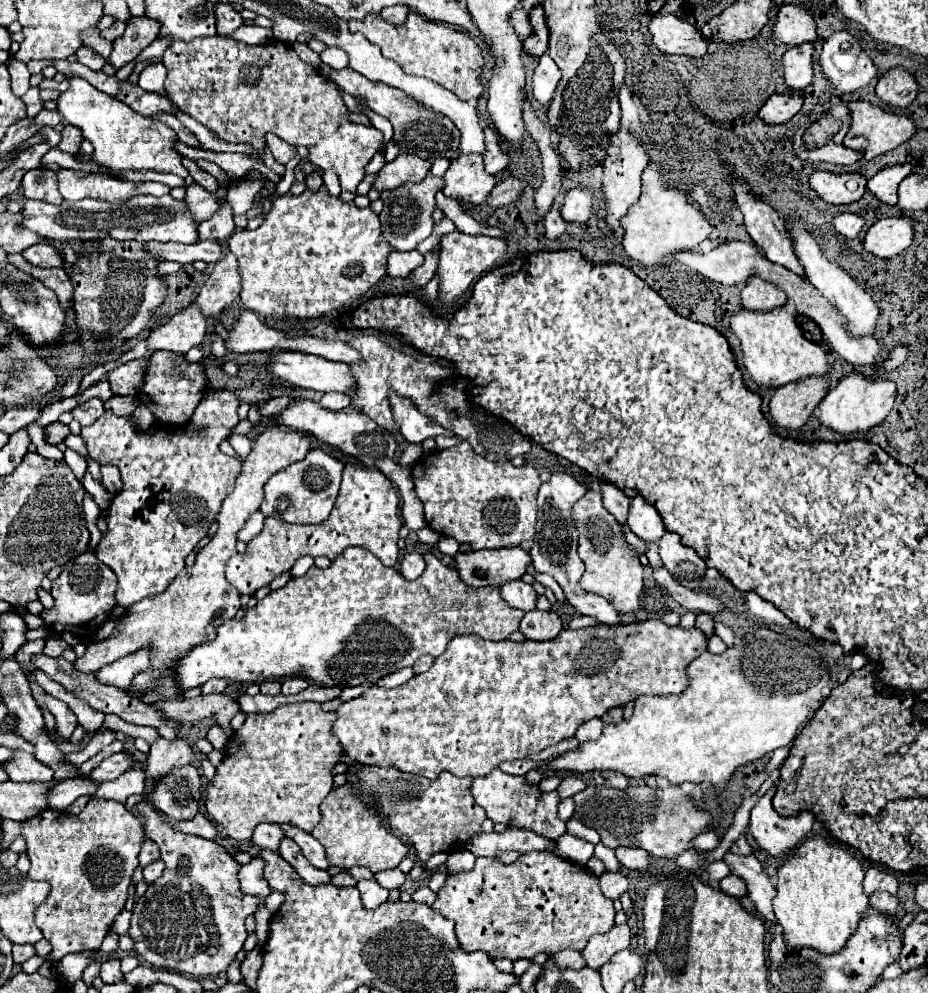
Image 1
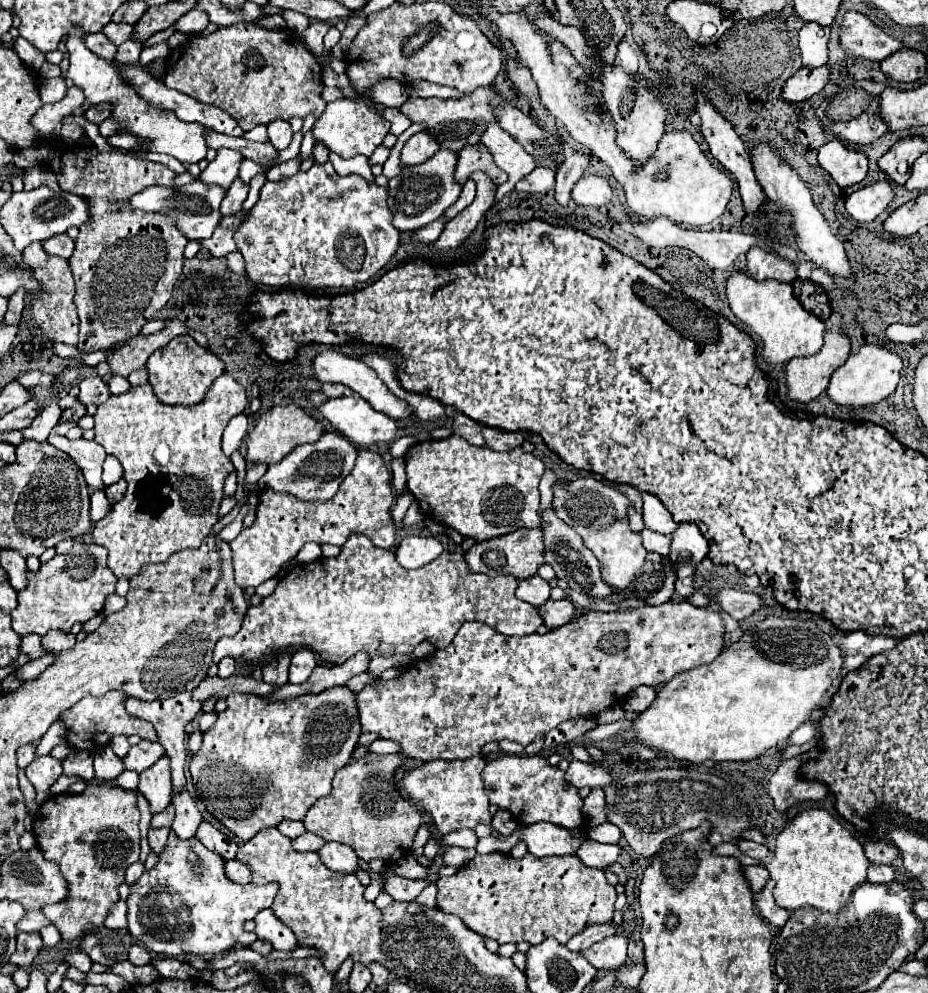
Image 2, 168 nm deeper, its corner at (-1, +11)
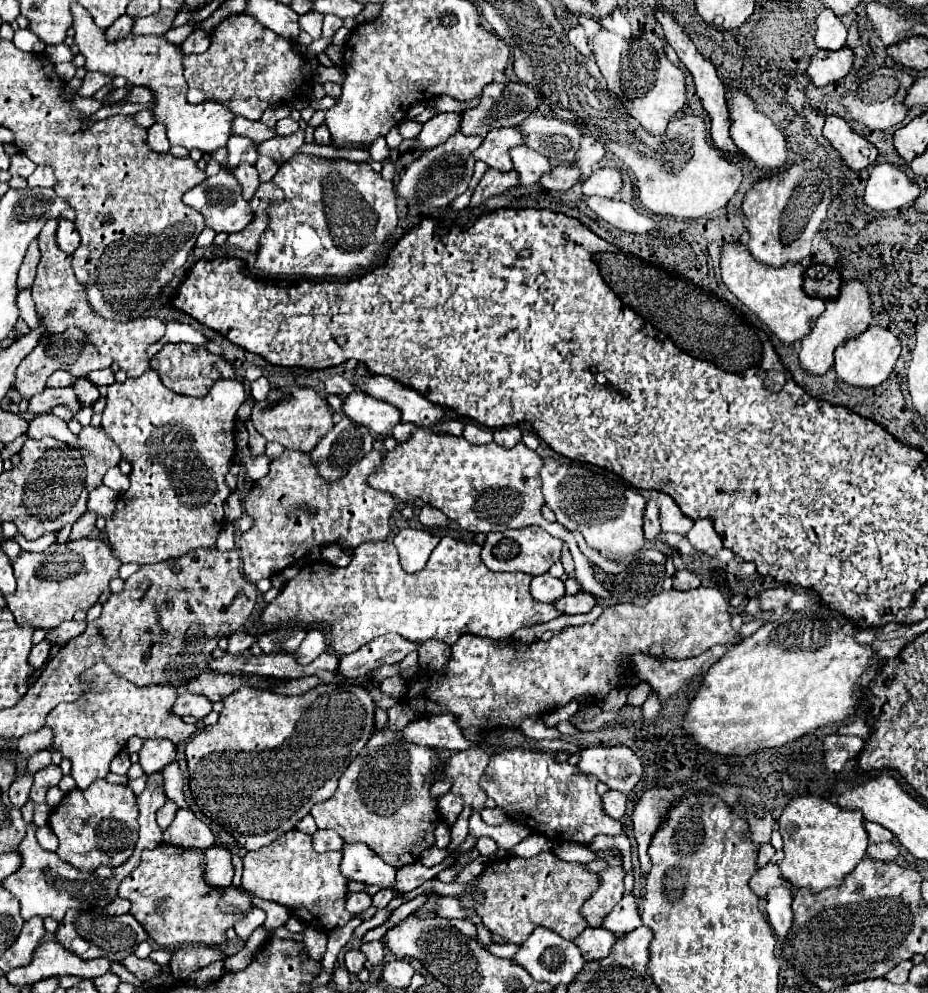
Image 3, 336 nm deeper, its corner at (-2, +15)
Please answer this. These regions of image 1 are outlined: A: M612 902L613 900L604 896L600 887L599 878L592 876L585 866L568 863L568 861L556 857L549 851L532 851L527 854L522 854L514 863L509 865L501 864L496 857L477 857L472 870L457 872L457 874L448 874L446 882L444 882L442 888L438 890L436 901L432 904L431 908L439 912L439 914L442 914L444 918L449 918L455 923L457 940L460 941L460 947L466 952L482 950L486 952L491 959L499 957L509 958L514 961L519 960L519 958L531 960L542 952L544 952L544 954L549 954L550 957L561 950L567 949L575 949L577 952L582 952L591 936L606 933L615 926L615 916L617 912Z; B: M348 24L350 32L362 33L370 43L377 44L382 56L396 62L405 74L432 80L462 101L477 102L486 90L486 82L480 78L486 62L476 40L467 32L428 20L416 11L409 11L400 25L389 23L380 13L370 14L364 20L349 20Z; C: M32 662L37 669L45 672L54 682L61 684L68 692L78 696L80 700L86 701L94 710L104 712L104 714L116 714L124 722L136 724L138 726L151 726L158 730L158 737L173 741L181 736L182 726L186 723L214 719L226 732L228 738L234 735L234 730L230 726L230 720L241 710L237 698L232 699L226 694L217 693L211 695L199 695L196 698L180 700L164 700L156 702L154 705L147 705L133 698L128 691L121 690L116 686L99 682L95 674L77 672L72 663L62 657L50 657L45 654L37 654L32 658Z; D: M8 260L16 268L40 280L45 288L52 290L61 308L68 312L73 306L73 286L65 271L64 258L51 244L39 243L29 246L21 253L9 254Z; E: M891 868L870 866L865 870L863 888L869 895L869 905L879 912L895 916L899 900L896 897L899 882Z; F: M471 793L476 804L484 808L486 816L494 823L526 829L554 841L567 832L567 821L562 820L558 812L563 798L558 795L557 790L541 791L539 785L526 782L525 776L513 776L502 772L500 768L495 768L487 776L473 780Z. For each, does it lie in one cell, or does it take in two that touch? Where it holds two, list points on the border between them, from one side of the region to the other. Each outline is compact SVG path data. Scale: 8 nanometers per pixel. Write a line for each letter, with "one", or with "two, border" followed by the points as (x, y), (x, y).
A: one
B: one
C: two, border (152, 705), (155, 705), (166, 718), (176, 720), (182, 725)
D: two, border (21, 252), (21, 255), (30, 263), (40, 267), (63, 267)
E: two, border (869, 895), (876, 890), (884, 890), (894, 895)
F: one

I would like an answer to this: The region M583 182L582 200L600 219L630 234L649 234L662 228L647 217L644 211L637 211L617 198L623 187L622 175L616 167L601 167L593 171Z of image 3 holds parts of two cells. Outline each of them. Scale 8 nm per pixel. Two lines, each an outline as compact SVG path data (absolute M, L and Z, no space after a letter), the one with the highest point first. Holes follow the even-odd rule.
M601 167L593 171L583 182L583 196L617 198L623 187L622 175L616 167Z
M582 196L582 200L600 219L617 227L621 232L649 234L662 231L662 228L651 217L647 217L644 211L637 211L630 203L624 203L618 198Z

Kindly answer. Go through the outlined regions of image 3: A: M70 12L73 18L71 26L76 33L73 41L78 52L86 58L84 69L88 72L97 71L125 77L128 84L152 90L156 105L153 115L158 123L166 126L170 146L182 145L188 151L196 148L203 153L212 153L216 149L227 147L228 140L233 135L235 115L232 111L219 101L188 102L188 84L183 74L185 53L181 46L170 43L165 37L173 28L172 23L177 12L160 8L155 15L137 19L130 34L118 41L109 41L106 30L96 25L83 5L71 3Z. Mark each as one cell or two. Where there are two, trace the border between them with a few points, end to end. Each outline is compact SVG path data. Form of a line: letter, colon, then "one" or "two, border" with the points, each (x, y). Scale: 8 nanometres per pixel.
A: two, border (131, 32), (148, 34), (164, 35)

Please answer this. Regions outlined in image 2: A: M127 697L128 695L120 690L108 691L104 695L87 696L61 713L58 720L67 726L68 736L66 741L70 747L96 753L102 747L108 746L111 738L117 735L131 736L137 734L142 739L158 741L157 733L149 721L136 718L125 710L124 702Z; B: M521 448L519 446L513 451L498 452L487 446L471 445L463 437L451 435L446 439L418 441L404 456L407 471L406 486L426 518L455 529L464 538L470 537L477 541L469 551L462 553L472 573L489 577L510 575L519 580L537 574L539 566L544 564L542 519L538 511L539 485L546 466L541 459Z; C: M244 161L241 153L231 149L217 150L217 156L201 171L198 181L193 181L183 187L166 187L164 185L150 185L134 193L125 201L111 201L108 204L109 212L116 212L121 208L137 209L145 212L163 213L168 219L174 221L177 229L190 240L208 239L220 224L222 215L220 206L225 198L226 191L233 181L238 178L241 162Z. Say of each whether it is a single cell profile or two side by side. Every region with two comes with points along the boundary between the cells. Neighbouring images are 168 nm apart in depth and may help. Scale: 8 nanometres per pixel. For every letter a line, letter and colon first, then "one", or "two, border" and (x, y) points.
A: one
B: two, border (540, 526), (516, 528), (506, 534), (500, 534), (477, 542)
C: two, border (198, 181), (205, 184), (217, 184), (225, 192)

